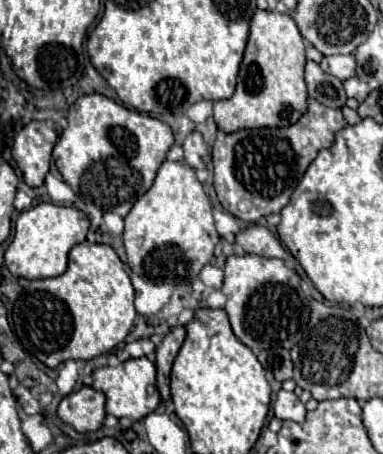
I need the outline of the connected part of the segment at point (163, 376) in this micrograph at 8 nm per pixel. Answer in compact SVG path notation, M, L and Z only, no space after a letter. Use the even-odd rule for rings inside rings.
M176 325L176 327L172 327L172 329L164 335L162 343L160 343L158 349L156 349L158 389L160 389L160 393L162 393L164 399L170 397L170 387L168 387L168 383L170 383L170 369L172 369L172 363L174 363L178 351L180 351L184 339L186 339L186 329L184 329L182 325Z

